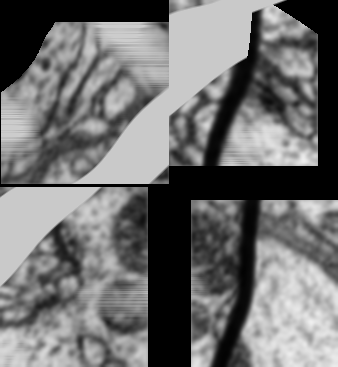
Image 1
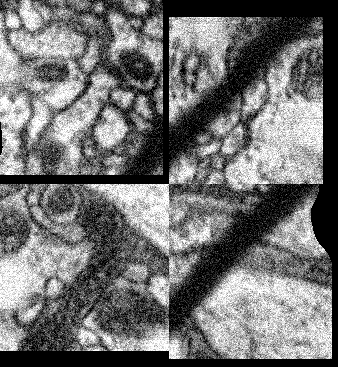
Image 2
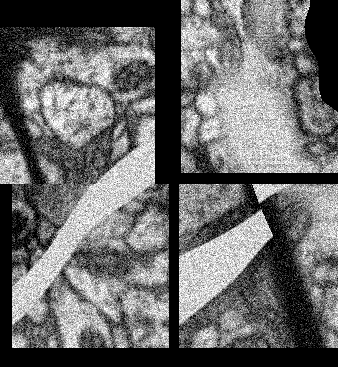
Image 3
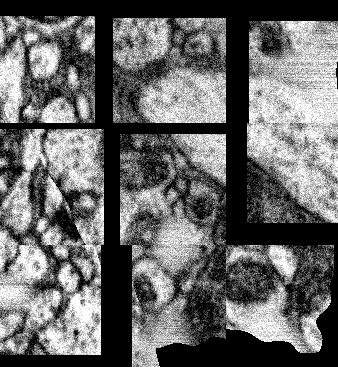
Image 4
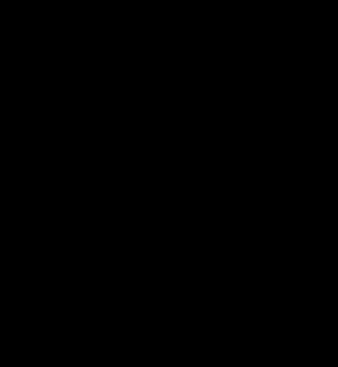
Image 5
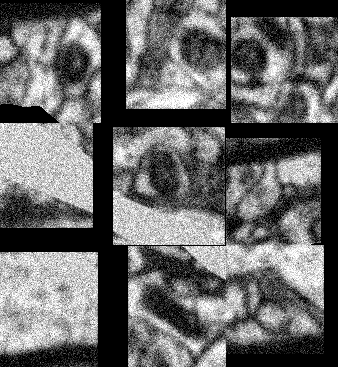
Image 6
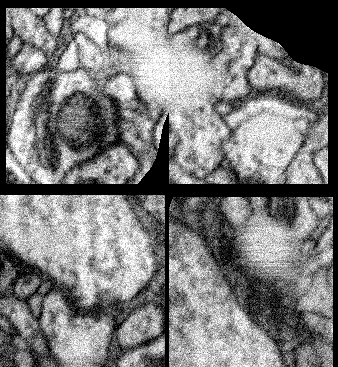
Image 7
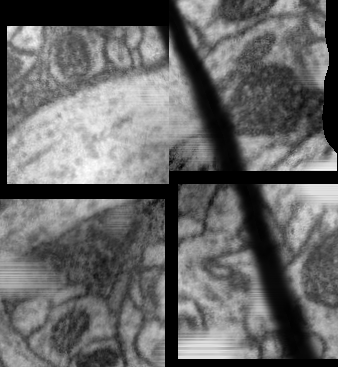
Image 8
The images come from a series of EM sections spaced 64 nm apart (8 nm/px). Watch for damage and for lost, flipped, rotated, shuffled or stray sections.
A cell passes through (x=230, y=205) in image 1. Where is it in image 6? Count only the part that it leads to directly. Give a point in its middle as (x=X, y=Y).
(x=231, y=304)

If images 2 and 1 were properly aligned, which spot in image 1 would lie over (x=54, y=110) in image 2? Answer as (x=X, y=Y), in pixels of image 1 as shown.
(x=95, y=56)

